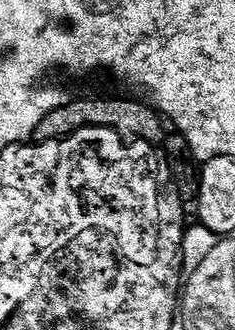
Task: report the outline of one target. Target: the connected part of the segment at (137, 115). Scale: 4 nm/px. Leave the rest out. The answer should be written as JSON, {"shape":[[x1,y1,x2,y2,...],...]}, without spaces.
{"shape":[[75,99,64,102,62,107,55,107,35,131,36,140,67,138,84,127,103,126,115,130,117,134,132,140,143,140,159,145,166,140,169,131,163,128,163,119,147,103,138,103,135,99]]}

